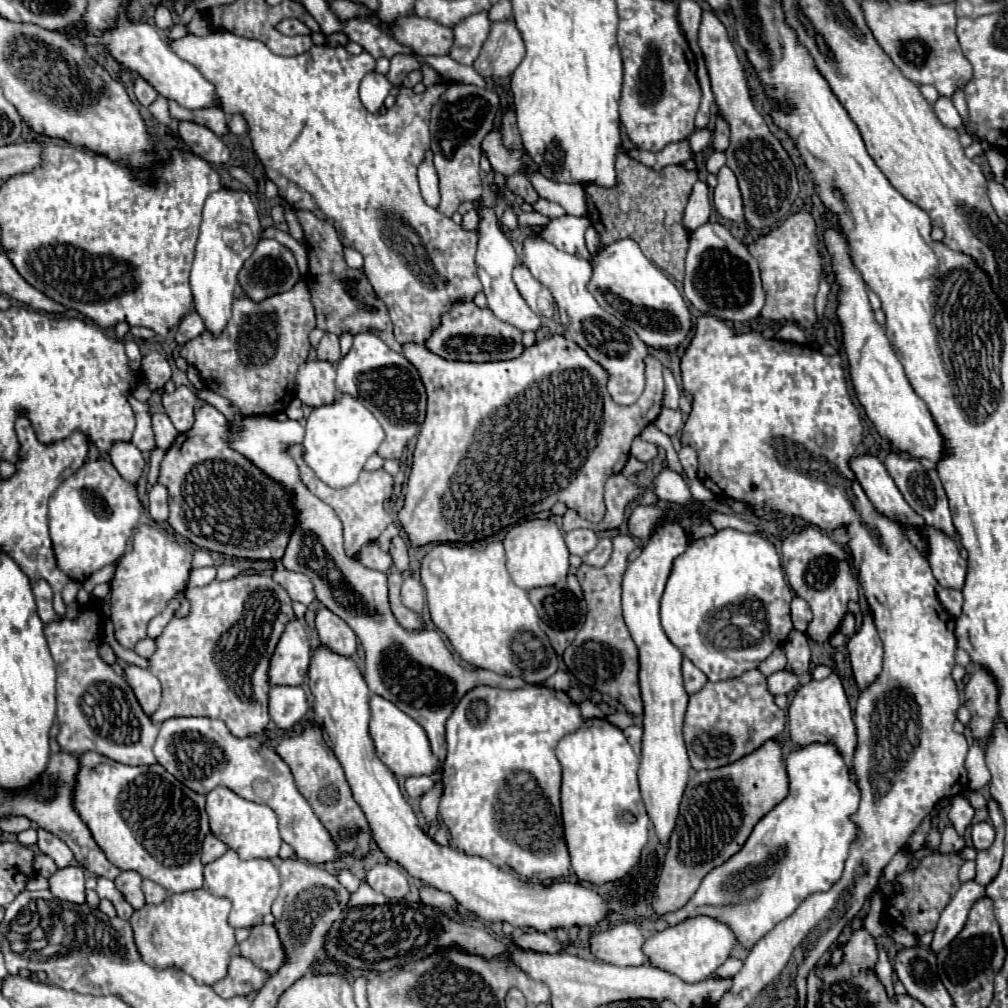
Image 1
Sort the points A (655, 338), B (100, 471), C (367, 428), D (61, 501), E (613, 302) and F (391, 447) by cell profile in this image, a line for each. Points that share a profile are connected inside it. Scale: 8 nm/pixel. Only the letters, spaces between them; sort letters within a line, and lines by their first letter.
A E
B D
C
F

